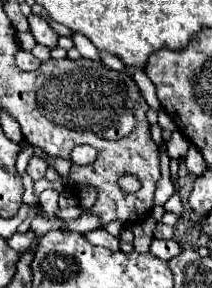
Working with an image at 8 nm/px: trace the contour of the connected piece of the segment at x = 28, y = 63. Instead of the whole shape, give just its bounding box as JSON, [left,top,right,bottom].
[16,50,40,70]

